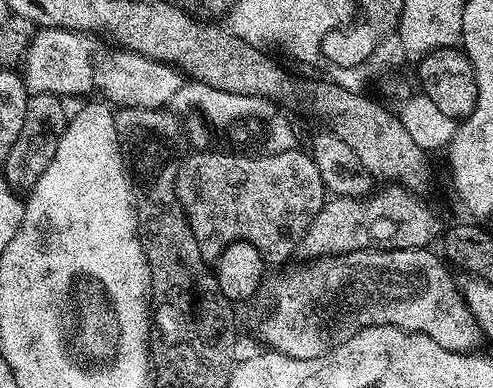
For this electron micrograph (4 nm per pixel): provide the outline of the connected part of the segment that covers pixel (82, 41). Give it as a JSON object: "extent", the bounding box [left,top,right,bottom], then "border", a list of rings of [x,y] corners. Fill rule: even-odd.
{"extent":[21,29,95,94],"border":[[[36,29],[35,38],[22,59],[21,75],[31,94],[87,94],[95,86],[93,53],[86,37],[74,30]]]}

